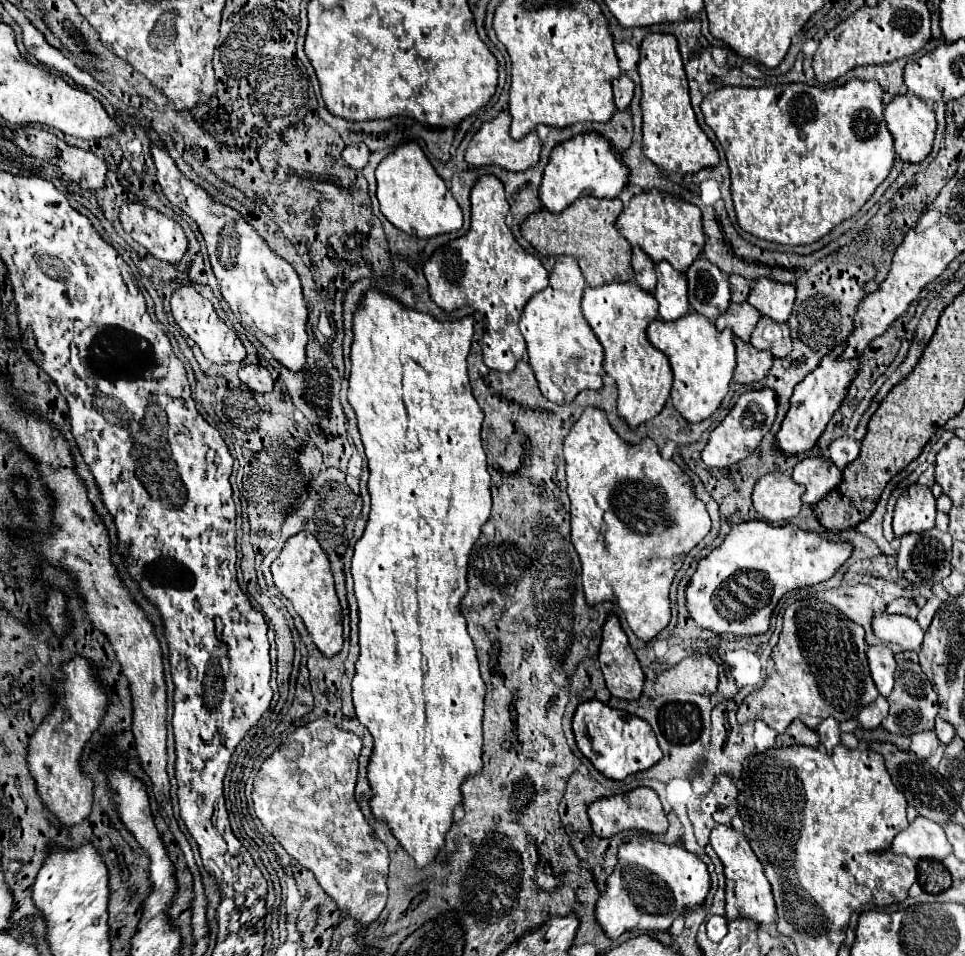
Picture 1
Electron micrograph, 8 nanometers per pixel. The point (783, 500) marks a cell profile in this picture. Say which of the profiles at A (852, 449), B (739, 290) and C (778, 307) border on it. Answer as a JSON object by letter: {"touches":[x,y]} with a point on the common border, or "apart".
{"A":"apart","B":"apart","C":"apart"}

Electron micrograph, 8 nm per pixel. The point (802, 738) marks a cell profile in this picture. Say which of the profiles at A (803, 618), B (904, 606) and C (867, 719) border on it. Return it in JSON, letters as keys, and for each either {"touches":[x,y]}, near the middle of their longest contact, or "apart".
{"A":{"touches":[802,722]},"B":"apart","C":"apart"}

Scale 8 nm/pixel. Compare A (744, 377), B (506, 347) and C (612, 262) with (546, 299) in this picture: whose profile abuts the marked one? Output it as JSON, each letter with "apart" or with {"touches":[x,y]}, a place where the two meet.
{"A":"apart","B":{"touches":[524,307]},"C":{"touches":[578,265]}}

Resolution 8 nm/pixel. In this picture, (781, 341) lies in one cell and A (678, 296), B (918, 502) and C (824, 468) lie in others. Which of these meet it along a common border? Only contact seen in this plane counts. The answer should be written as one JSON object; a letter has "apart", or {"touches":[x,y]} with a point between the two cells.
{"A":"apart","B":"apart","C":"apart"}

